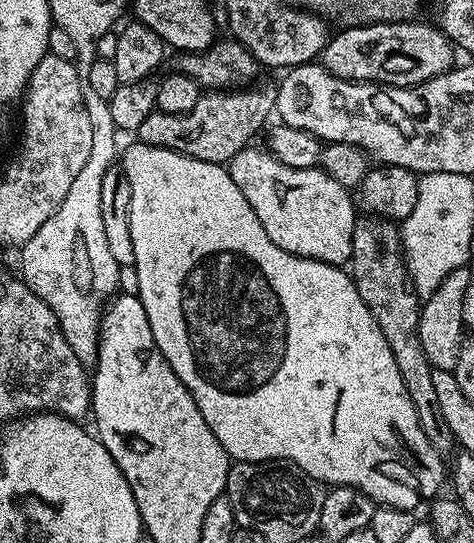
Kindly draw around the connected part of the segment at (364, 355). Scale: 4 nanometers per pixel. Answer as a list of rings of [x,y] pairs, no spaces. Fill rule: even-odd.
[[[133,142],[126,152],[124,149],[119,167],[131,182],[131,243],[135,246],[133,268],[137,272],[135,295],[143,302],[143,310],[147,310],[155,346],[159,346],[179,382],[183,382],[191,398],[195,398],[199,414],[203,414],[207,426],[211,426],[211,434],[219,438],[227,455],[234,461],[289,460],[326,486],[358,488],[371,497],[374,504],[387,508],[413,510],[424,496],[436,497],[441,483],[447,480],[446,461],[444,464],[442,453],[427,442],[427,434],[423,434],[423,426],[419,426],[419,414],[415,414],[415,406],[411,406],[411,398],[407,398],[407,386],[403,386],[399,366],[395,366],[395,354],[391,354],[391,346],[387,346],[379,322],[375,322],[371,310],[367,310],[367,302],[359,298],[352,275],[344,267],[296,256],[283,250],[283,246],[275,246],[267,230],[263,230],[263,222],[255,218],[251,202],[247,202],[239,186],[231,182],[228,167],[140,142]]]

